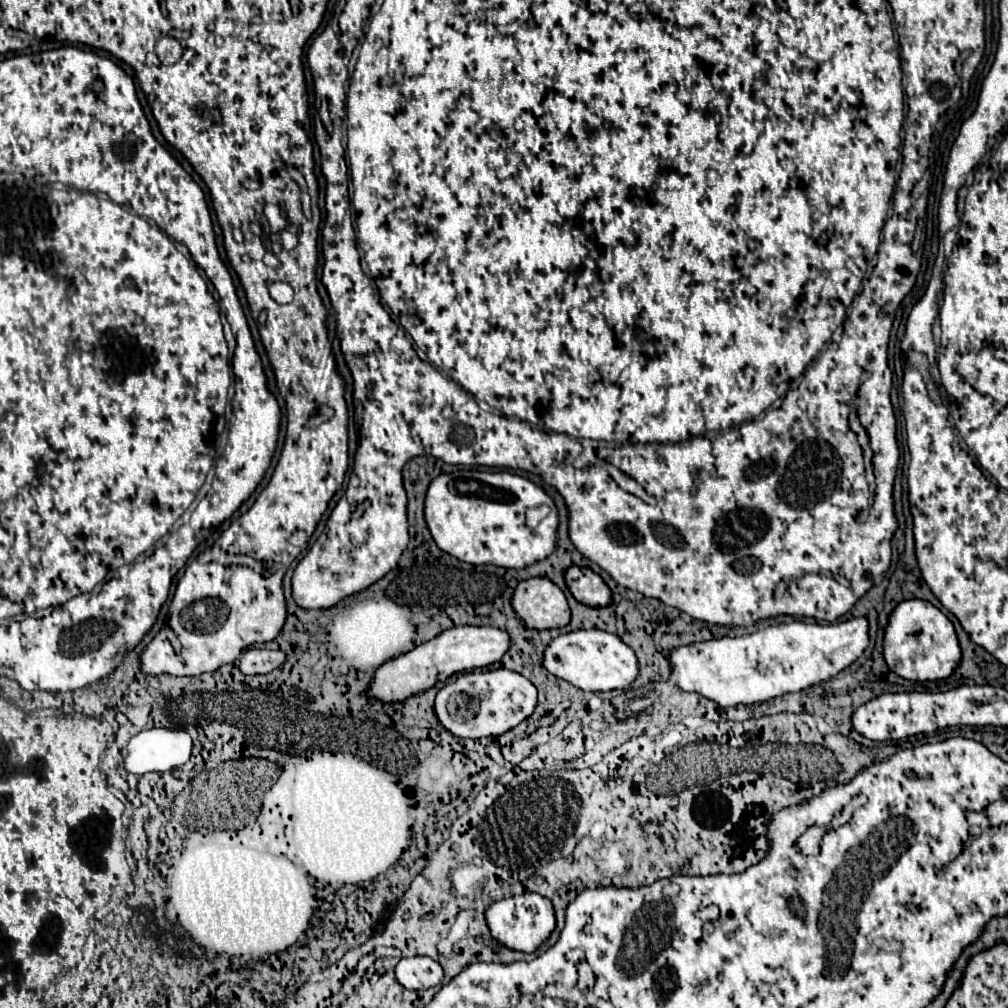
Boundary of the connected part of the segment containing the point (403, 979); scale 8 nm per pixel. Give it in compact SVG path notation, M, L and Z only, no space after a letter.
M426 956L402 958L394 968L398 984L408 990L426 990L442 982L442 968L436 960Z

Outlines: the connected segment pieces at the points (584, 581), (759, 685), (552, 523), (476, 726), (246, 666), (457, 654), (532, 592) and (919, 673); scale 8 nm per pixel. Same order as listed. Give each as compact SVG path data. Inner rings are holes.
M578 566L568 568L566 582L574 598L586 606L610 606L612 604L610 588L590 568L578 568Z
M852 618L838 624L806 624L800 620L760 628L740 638L680 646L672 650L672 674L684 692L698 692L720 706L766 702L800 692L834 678L856 662L868 646L868 620Z
M462 470L432 480L426 492L424 514L438 548L468 564L526 568L548 558L558 544L558 508L546 490L512 472ZM550 504L552 512L536 530L526 526L526 510Z
M506 668L474 670L460 674L436 694L436 716L446 730L460 738L484 738L518 726L534 712L536 704L536 686L522 674Z
M256 648L246 650L240 658L242 674L268 674L280 668L286 661L286 654L282 650L267 650Z
M456 626L444 630L442 634L416 646L414 650L382 664L374 674L368 694L384 702L402 702L408 696L420 694L456 672L484 668L498 662L508 648L510 648L510 636L504 630L492 626Z
M548 578L522 580L512 596L512 608L528 628L552 630L570 622L570 606L564 592Z
M906 600L894 608L884 634L884 658L888 668L914 682L944 680L960 664L962 652L954 624L930 602Z

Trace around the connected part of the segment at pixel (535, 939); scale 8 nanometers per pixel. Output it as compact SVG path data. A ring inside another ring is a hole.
M526 892L520 896L512 896L512 898L504 898L494 902L488 910L486 910L486 920L490 926L492 936L512 948L512 950L520 950L520 952L534 952L554 930L554 908L552 902L540 894L534 892Z

